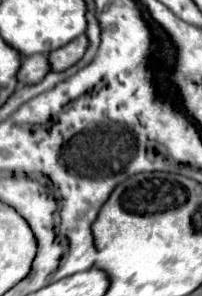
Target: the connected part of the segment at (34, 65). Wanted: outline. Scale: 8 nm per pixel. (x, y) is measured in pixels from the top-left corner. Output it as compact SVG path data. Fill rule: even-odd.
M32 54L22 60L18 70L18 80L24 84L36 84L50 72L50 62L46 54Z

